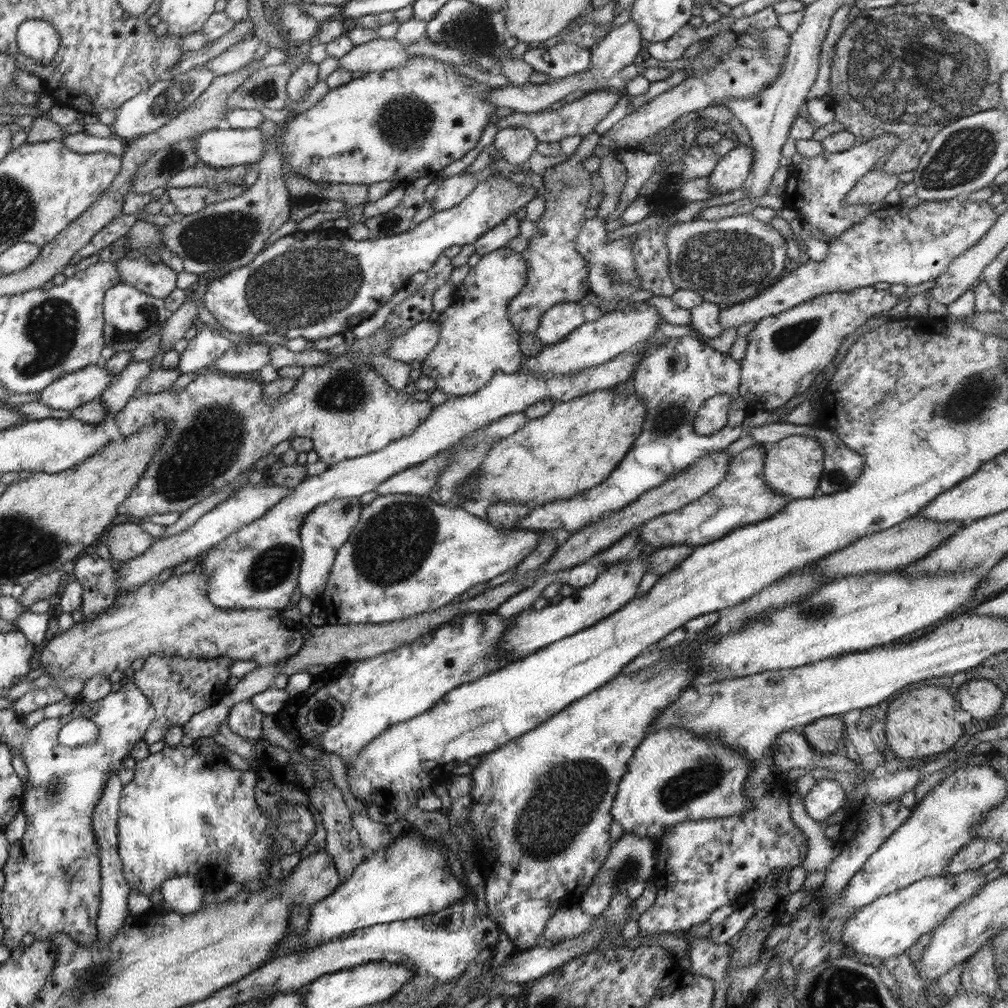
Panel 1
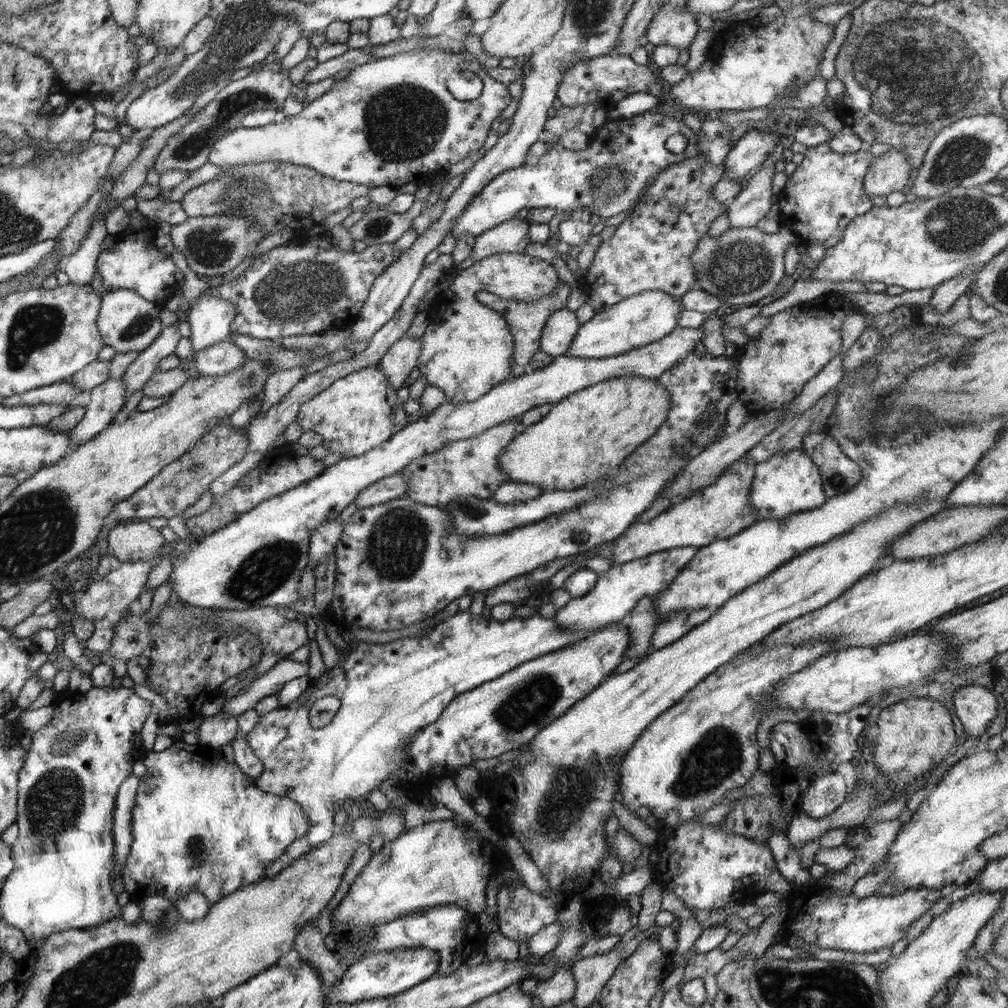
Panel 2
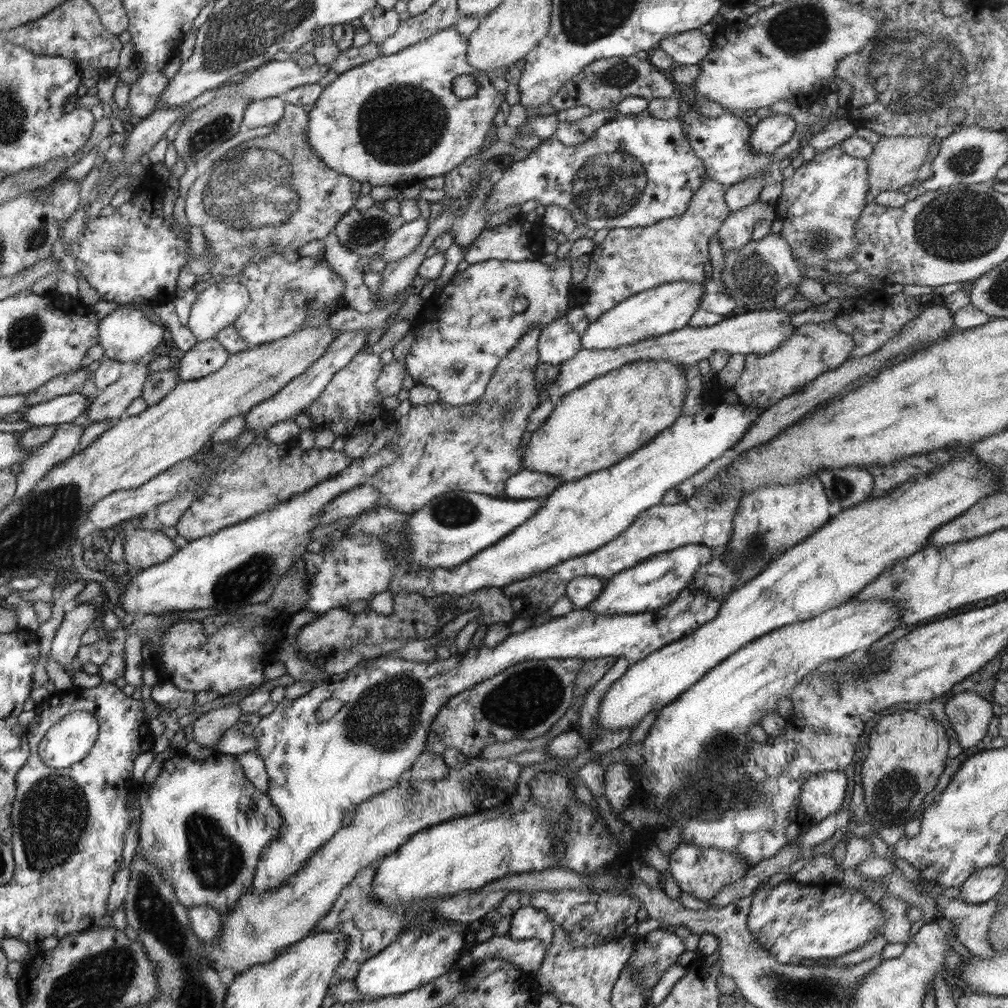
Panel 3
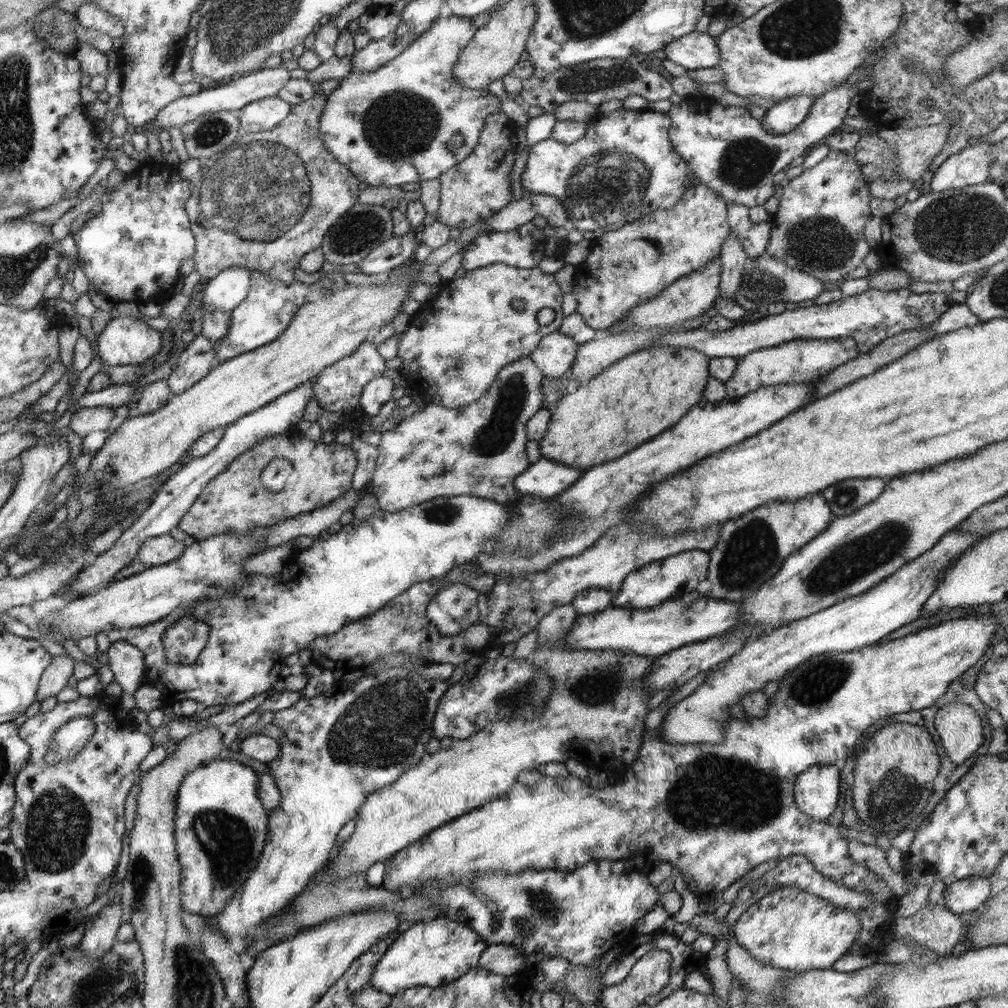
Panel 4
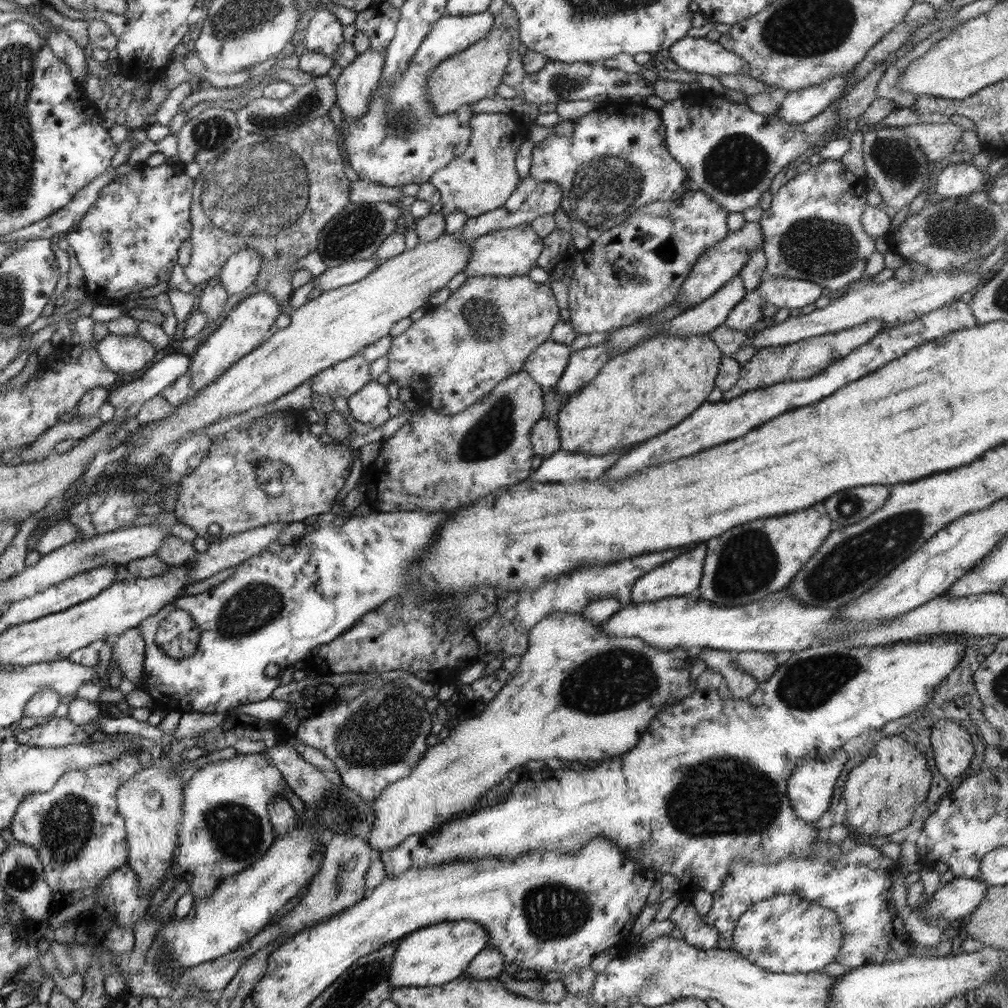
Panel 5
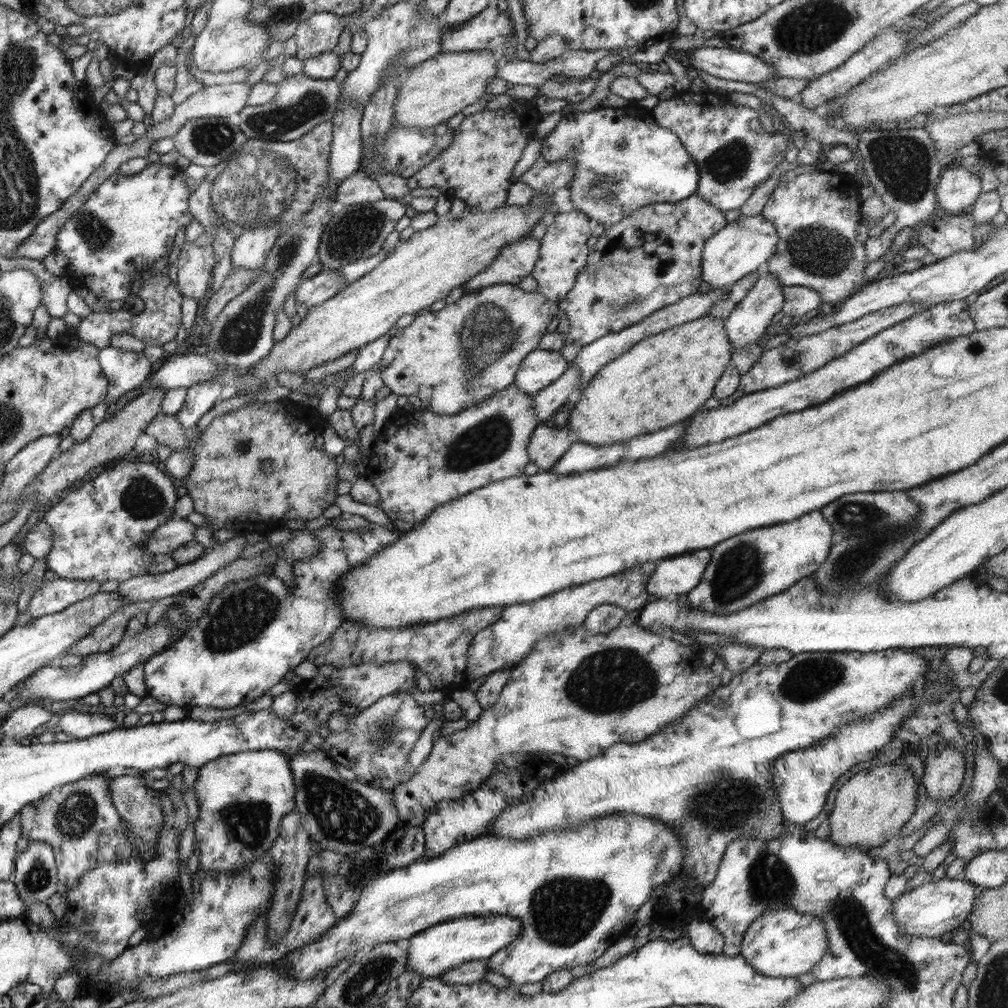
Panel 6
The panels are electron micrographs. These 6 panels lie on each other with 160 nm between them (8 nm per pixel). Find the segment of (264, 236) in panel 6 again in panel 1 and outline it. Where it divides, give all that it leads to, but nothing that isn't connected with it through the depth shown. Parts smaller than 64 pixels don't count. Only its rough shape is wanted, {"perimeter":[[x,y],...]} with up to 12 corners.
{"perimeter":[[205,324],[179,354],[181,374],[206,370],[237,345]]}

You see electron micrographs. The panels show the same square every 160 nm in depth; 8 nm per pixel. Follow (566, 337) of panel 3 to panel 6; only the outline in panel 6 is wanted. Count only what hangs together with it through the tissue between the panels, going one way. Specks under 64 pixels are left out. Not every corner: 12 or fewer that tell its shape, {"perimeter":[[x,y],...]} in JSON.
{"perimeter":[[538,348],[520,364],[514,386],[534,396],[569,366],[561,352]]}

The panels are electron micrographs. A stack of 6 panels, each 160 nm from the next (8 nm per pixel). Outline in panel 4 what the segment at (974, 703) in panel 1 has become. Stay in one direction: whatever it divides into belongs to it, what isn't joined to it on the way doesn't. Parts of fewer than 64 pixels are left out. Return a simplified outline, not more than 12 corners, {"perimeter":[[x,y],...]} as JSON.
{"perimeter":[[950,703],[935,714],[942,748],[954,764],[984,742],[970,705]]}

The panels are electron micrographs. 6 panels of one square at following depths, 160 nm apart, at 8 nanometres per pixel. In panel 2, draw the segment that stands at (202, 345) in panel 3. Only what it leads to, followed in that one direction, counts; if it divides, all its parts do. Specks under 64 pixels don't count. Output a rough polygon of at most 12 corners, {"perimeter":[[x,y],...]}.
{"perimeter":[[230,341],[196,350],[200,376],[220,376],[240,368],[247,356]]}

